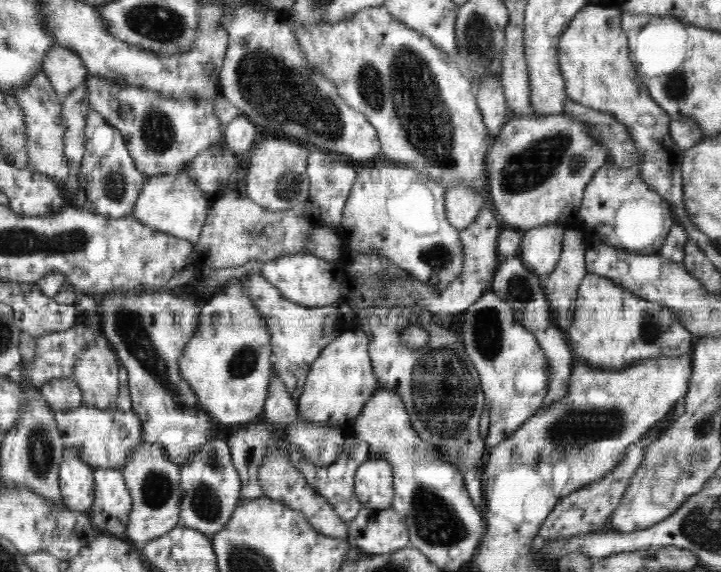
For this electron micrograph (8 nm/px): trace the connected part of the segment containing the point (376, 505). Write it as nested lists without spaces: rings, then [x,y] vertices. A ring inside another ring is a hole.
[[[368,459],[356,471],[354,490],[360,503],[371,509],[390,509],[394,498],[393,470],[384,459]]]

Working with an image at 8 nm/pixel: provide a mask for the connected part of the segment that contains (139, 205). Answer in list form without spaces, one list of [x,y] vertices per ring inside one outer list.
[[[185,168],[176,174],[150,177],[133,206],[132,216],[146,227],[170,234],[175,238],[192,241],[195,248],[208,219],[209,207],[209,198],[199,190],[197,183],[189,178]]]

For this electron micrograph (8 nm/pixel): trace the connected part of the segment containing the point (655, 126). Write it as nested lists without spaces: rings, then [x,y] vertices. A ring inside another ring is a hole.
[[[614,7],[582,8],[570,20],[556,47],[567,99],[610,113],[626,126],[638,149],[640,179],[669,205],[674,218],[689,221],[684,209],[681,172],[684,150],[676,146],[670,137],[670,115],[650,97],[642,76],[629,59],[629,42],[622,28],[621,11]]]

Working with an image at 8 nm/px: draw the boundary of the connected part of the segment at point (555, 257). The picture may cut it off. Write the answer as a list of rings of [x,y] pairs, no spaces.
[[[546,224],[525,232],[519,248],[524,266],[544,279],[558,264],[562,240],[568,227],[563,224]]]

